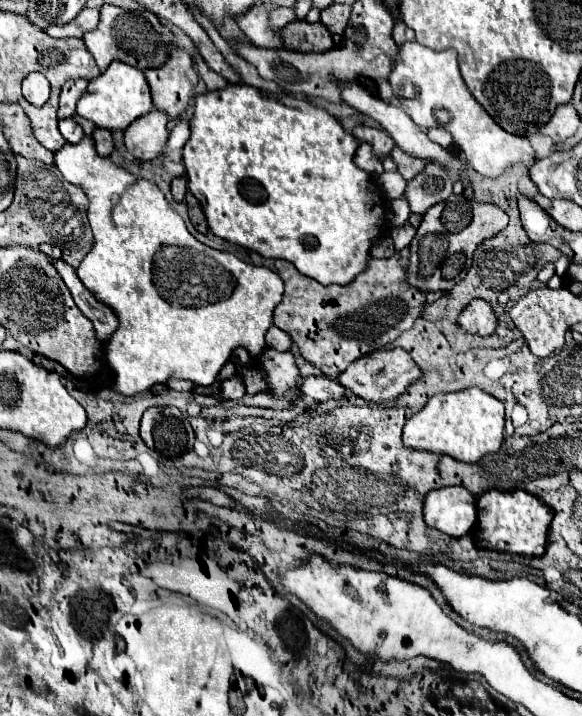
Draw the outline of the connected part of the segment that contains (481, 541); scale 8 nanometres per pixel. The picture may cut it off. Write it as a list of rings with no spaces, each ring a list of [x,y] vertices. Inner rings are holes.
[[[488,490],[478,498],[476,506],[478,522],[472,528],[472,536],[478,548],[490,548],[524,556],[542,556],[546,552],[548,528],[554,512],[540,498],[528,494],[526,490]]]

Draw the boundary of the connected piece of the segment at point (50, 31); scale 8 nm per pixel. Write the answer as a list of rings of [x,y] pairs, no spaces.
[[[84,8],[72,22],[64,24],[64,26],[48,26],[44,28],[44,32],[52,38],[82,38],[84,32],[92,30],[100,20],[100,12],[98,8]]]

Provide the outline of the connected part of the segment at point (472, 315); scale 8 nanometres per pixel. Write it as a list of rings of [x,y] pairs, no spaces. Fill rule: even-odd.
[[[474,300],[468,308],[464,308],[458,316],[460,326],[470,332],[470,334],[478,334],[478,336],[490,336],[496,330],[496,316],[492,314],[492,308],[488,306],[488,302],[480,302]]]

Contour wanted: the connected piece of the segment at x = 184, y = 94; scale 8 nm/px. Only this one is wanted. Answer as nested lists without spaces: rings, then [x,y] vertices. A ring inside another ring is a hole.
[[[176,48],[172,50],[172,58],[164,62],[164,66],[158,66],[156,70],[146,70],[144,74],[152,90],[154,106],[158,110],[164,110],[172,118],[170,128],[174,128],[180,114],[188,108],[194,86],[198,84],[192,56],[186,50]]]

